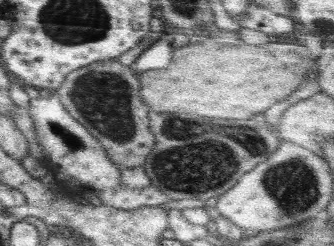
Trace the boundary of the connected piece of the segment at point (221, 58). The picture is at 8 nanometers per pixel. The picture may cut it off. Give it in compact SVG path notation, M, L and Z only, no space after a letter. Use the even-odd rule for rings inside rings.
M204 41L200 45L186 45L178 49L166 69L143 71L137 73L140 81L140 99L149 111L154 113L190 113L208 119L242 119L247 120L254 113L262 113L274 103L286 99L307 78L312 79L316 73L314 57L306 47L300 45L240 45L240 47L220 47L212 45L212 41Z

